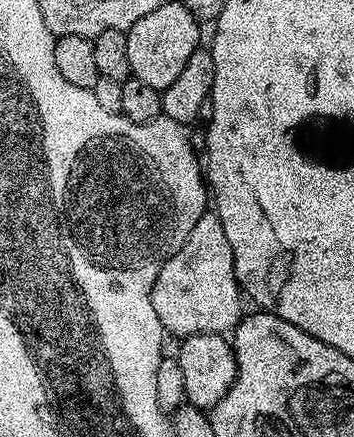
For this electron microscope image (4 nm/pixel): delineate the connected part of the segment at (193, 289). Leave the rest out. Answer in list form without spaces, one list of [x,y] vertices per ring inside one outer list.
[[[207,212],[196,220],[186,243],[160,268],[150,299],[163,331],[178,334],[179,339],[190,334],[225,335],[238,325],[244,314],[244,298],[234,275],[232,244],[228,244],[218,214]]]

